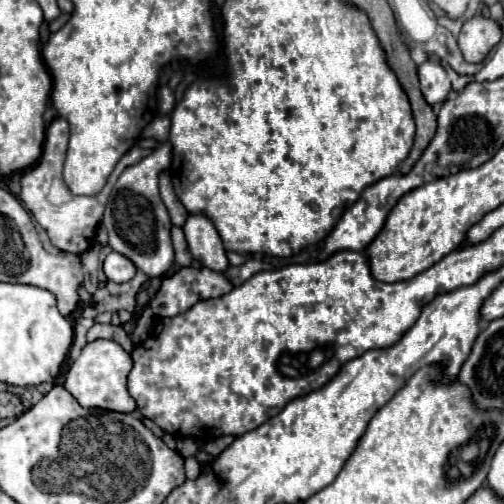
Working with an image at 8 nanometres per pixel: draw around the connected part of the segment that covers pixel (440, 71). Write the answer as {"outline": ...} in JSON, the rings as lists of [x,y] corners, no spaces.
{"outline":[[[427,60],[419,68],[419,82],[421,82],[423,96],[431,106],[445,102],[451,92],[451,82],[447,78],[445,68],[441,64],[433,64],[431,60]]]}

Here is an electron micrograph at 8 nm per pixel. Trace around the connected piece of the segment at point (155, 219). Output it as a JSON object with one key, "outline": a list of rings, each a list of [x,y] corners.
{"outline":[[[161,143],[149,156],[141,158],[137,164],[127,166],[117,184],[111,190],[103,224],[109,232],[109,246],[127,256],[137,270],[149,278],[163,276],[173,264],[173,244],[171,244],[171,220],[165,204],[159,198],[159,172],[165,170],[171,162],[171,144]]]}

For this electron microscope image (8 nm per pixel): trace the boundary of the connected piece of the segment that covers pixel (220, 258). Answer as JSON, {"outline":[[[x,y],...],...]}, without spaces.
{"outline":[[[189,216],[183,226],[189,250],[193,258],[213,270],[213,272],[225,272],[229,268],[229,260],[223,248],[223,242],[215,230],[215,226],[205,216]]]}

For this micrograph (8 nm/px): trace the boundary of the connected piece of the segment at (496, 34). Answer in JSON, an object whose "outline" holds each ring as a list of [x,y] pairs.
{"outline":[[[475,14],[471,20],[463,24],[457,42],[463,52],[463,58],[467,62],[479,64],[487,58],[489,50],[501,42],[501,38],[501,28],[495,20]]]}

